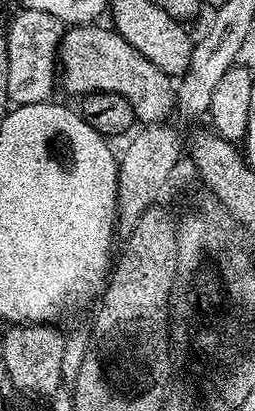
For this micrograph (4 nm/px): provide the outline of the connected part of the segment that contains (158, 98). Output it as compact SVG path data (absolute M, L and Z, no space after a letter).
M101 23L75 25L62 32L59 50L59 81L63 89L65 85L67 92L77 93L76 95L86 93L123 95L123 99L127 99L127 103L131 103L134 118L145 125L164 122L168 118L165 116L171 111L174 112L175 109L175 85L171 78L163 71L159 71L159 67L155 67L155 63L151 63L151 59L143 59L143 55L139 55L139 51L135 51L135 47L131 47L131 43L127 43L127 39L120 37L116 29L112 27L104 29Z

